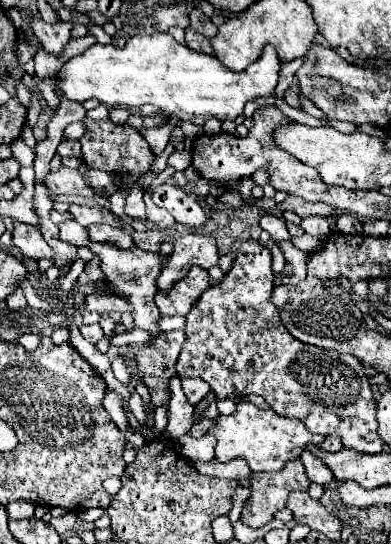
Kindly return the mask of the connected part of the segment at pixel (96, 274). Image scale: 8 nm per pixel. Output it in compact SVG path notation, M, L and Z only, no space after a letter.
M94 258L92 262L86 264L82 276L76 280L76 286L86 286L90 282L104 282L104 276L102 276L102 270L100 270L100 264L98 264L98 258Z

